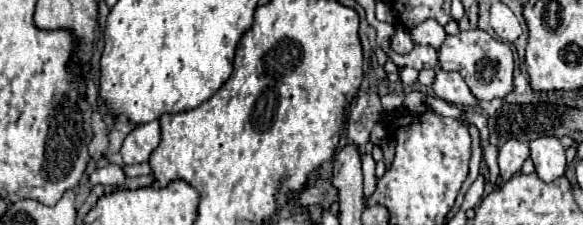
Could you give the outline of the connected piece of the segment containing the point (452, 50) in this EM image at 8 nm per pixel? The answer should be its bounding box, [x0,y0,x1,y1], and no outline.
[439,30,513,100]

